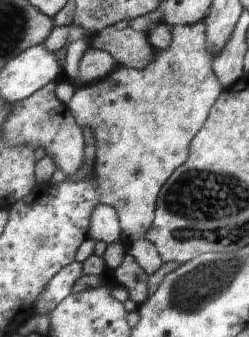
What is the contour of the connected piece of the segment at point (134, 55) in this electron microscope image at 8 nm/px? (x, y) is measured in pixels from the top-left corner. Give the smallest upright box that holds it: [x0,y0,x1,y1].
[92,25,155,70]

